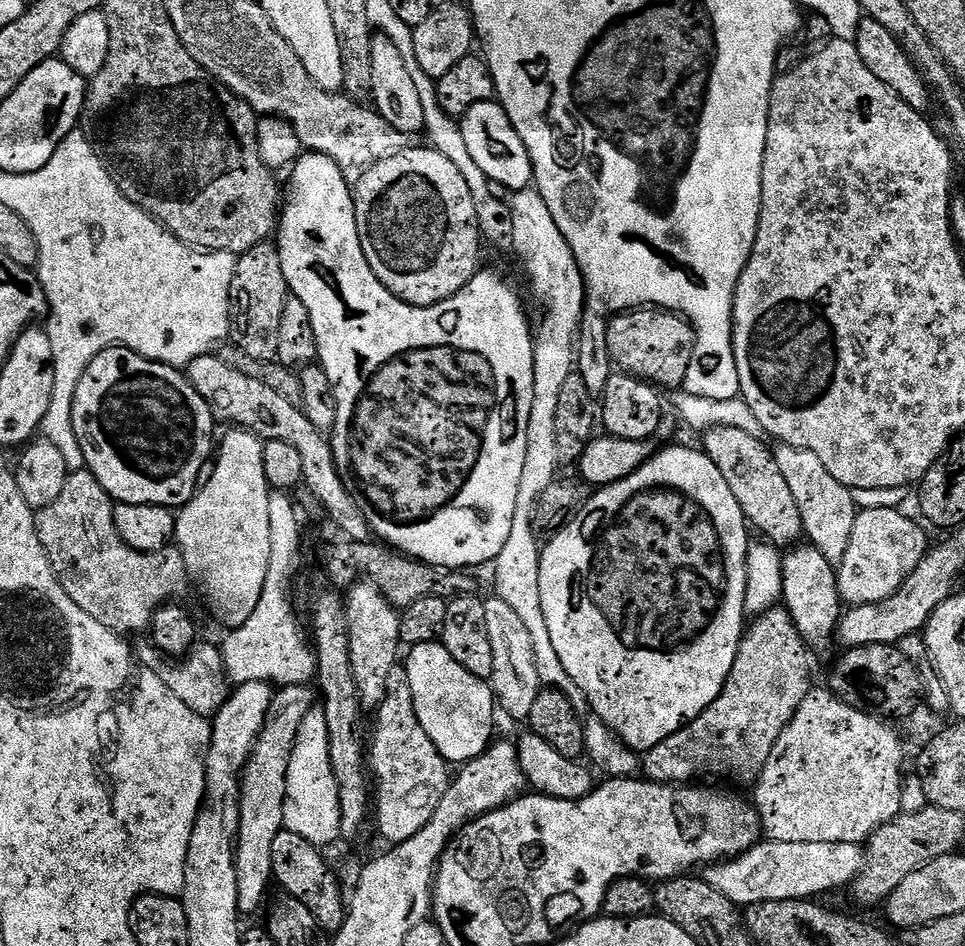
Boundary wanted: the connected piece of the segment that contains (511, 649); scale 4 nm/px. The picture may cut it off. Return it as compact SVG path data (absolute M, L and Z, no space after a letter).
M487 597L484 605L494 655L494 674L490 681L492 693L496 695L496 703L503 715L505 712L512 720L527 721L542 687L538 678L538 662L534 662L534 646L531 645L530 634L522 618L500 597Z

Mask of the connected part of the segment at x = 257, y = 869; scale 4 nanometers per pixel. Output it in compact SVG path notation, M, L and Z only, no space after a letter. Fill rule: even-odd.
M285 684L273 695L270 710L266 714L266 722L256 739L254 750L244 768L244 778L240 783L240 830L236 843L236 869L238 870L238 906L241 913L256 912L268 887L273 887L272 859L274 858L274 838L278 838L284 827L284 803L286 802L286 782L290 770L290 758L294 754L294 742L298 738L298 730L302 730L302 722L306 714L317 703L318 696L311 692L308 684Z

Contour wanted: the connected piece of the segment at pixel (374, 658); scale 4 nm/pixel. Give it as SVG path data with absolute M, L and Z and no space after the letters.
M357 579L356 583L347 589L347 592L350 662L353 664L358 698L361 700L363 711L372 714L386 698L390 670L398 667L398 661L402 656L400 612L392 607L392 603L384 597L382 590L378 585L373 584L371 579Z

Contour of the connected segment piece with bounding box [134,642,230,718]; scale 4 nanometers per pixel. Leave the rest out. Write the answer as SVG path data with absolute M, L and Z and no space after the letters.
M146 642L135 645L134 655L144 667L154 670L154 674L158 674L162 682L166 682L169 690L182 702L186 702L186 706L190 706L190 710L194 710L199 716L215 717L216 712L229 698L230 668L223 651L217 645L215 648L212 644L197 642L183 658L166 662L165 655L154 643Z

